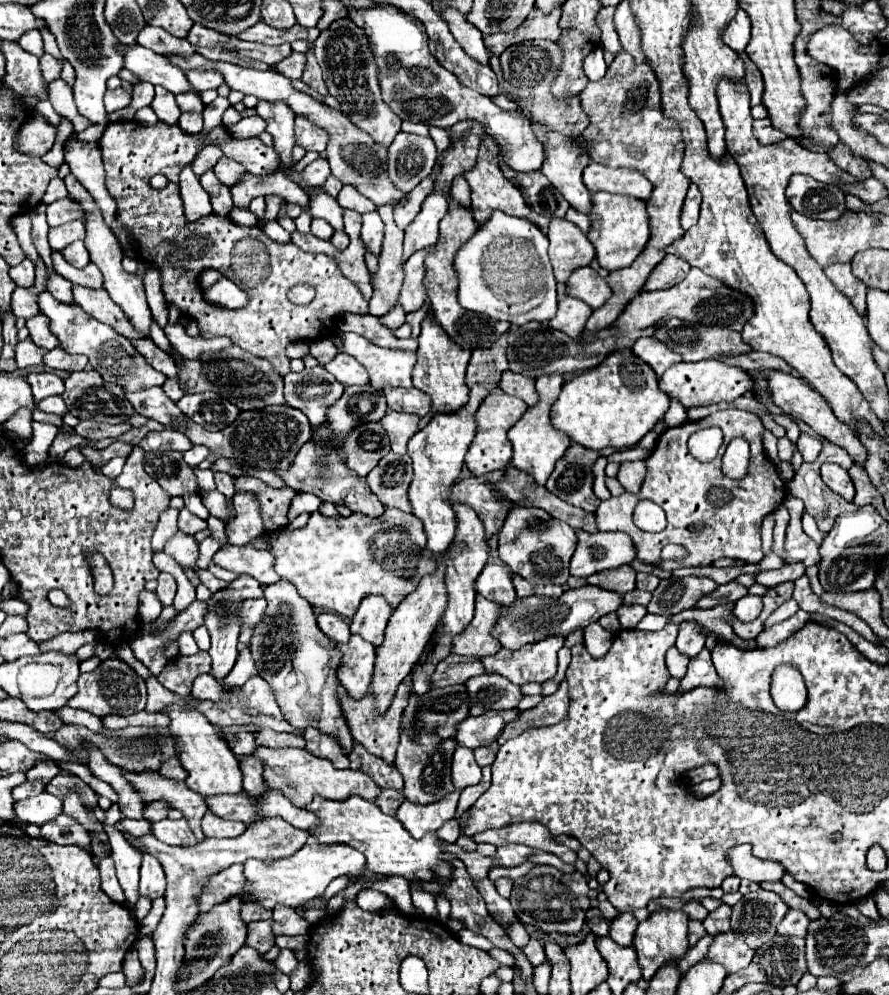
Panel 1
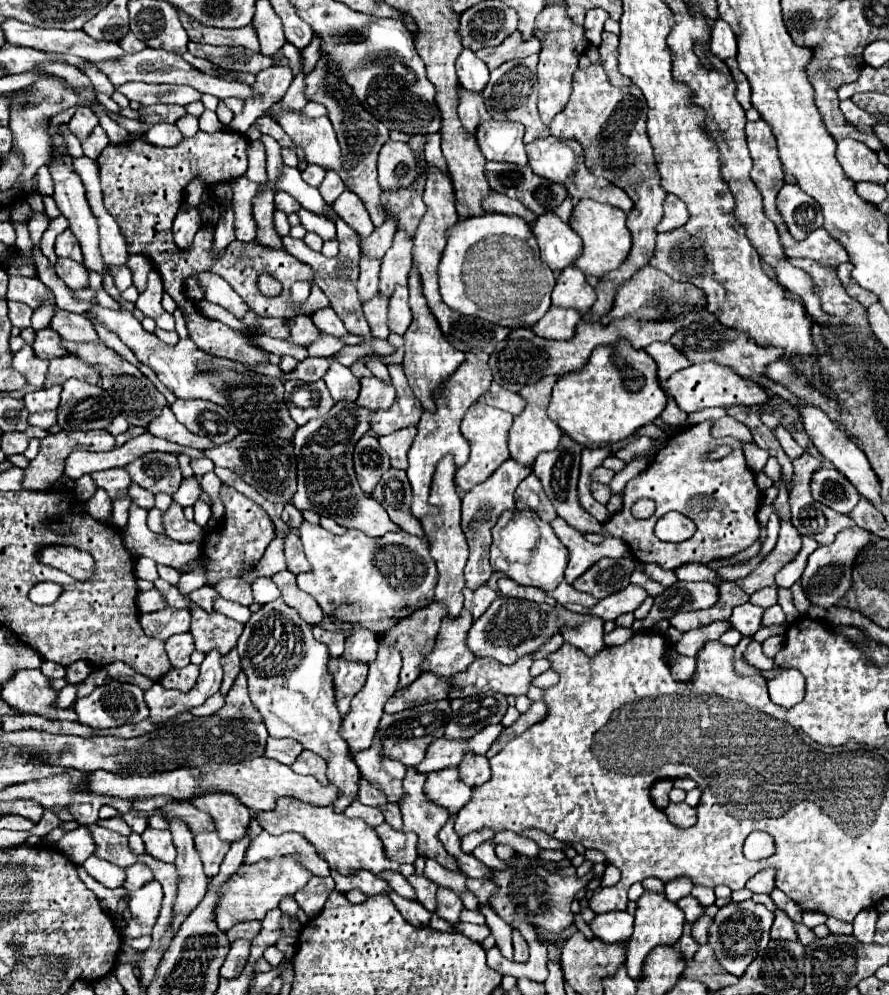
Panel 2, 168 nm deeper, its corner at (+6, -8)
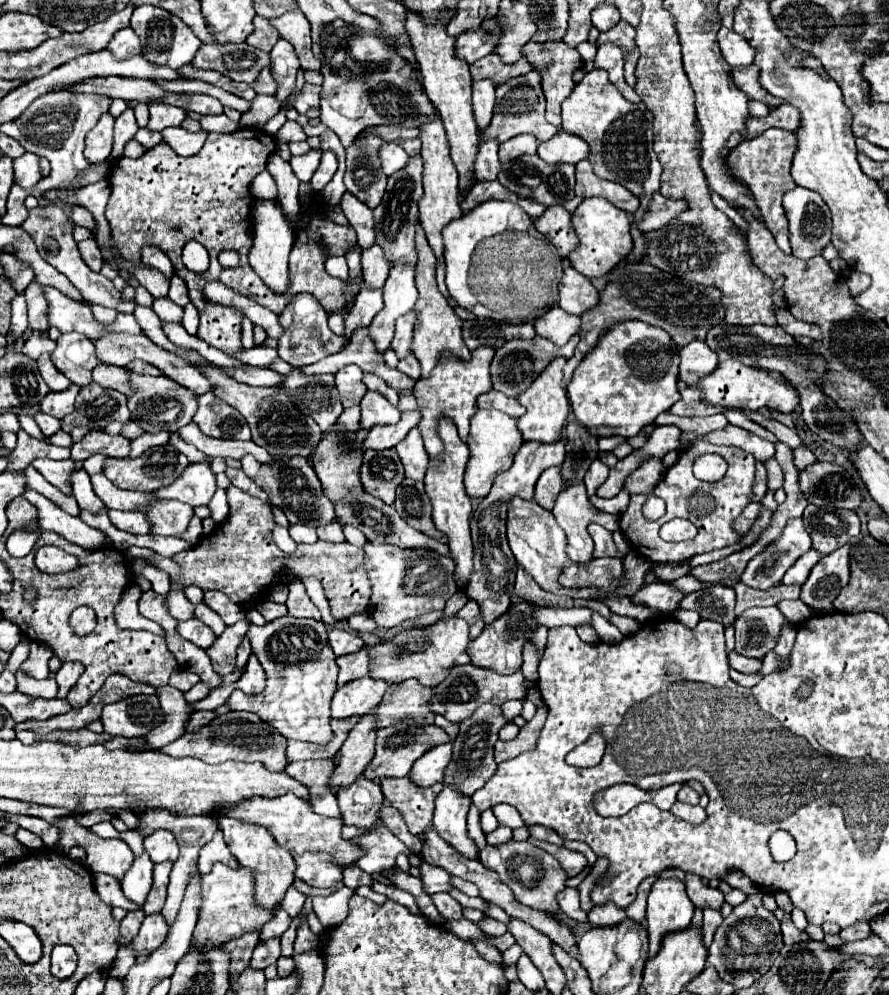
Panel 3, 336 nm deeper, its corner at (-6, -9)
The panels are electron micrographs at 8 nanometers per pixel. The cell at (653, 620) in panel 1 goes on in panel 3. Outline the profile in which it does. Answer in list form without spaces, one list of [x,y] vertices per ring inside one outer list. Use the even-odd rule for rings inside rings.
[[[594,613],[594,619],[592,619],[592,625],[596,627],[596,633],[600,633],[600,639],[604,643],[618,643],[624,639],[624,635],[620,633],[618,627],[614,627],[610,621],[606,621],[602,615]]]

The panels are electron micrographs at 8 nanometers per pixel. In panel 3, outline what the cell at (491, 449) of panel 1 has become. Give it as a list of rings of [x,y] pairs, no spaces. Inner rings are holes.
[[[478,409],[474,417],[470,419],[470,437],[468,437],[470,461],[468,461],[466,477],[464,477],[466,493],[470,497],[486,497],[490,493],[494,477],[512,465],[516,451],[524,443],[522,433],[516,423],[518,421],[514,417],[504,415],[498,409]]]

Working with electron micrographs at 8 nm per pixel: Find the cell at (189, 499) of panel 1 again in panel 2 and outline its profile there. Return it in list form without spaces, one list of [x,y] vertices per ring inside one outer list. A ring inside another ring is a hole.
[[[192,476],[192,478],[188,478],[188,480],[182,480],[182,484],[180,484],[180,490],[176,492],[176,494],[172,494],[172,498],[180,504],[180,506],[194,506],[194,502],[198,500],[198,496],[200,496],[200,482],[196,480],[196,476]]]

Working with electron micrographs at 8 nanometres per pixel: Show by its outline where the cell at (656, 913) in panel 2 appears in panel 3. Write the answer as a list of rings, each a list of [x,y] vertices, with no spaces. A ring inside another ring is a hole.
[[[658,879],[648,895],[648,959],[652,959],[668,933],[684,931],[690,927],[694,915],[692,901],[686,895],[686,887],[678,879]]]

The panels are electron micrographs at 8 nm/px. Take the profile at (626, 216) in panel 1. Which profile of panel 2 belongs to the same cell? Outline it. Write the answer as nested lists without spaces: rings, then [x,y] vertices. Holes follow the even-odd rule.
[[[580,200],[570,216],[572,230],[582,238],[582,254],[576,258],[574,266],[582,272],[582,274],[590,274],[590,276],[604,276],[610,270],[616,270],[628,256],[630,246],[632,246],[632,238],[630,232],[626,228],[626,212],[622,212],[620,208],[612,208],[608,204],[600,204],[600,202],[592,202],[592,200]]]

